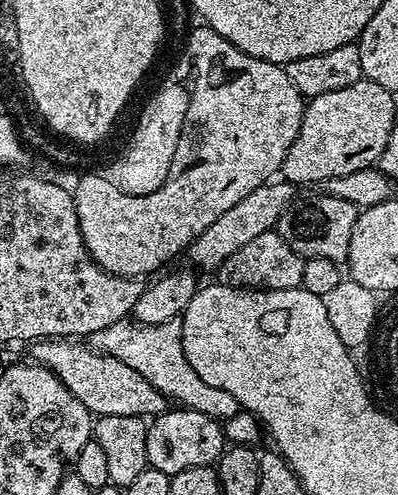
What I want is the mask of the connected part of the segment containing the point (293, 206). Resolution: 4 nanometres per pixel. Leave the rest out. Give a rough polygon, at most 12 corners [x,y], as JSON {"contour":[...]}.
{"contour":[[323,190],[274,231],[305,260],[343,265],[361,209]]}

